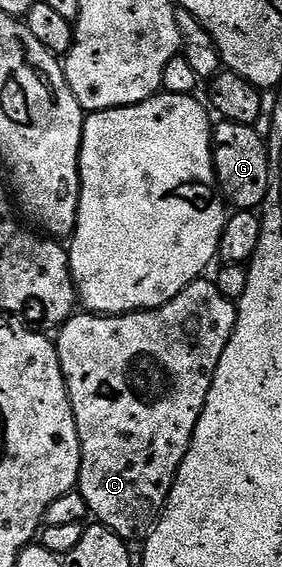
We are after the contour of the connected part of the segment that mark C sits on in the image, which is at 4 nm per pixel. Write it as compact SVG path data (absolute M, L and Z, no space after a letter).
M211 279L195 280L186 290L178 294L170 302L160 308L150 308L147 312L123 312L121 316L101 316L99 314L73 314L65 323L59 325L60 337L55 337L56 353L62 366L64 381L68 387L68 397L74 410L74 418L78 426L80 439L80 482L78 491L86 502L89 513L95 523L105 524L114 534L118 534L125 542L136 542L147 537L156 527L156 521L168 503L168 491L176 477L178 466L186 454L192 441L194 426L202 414L202 406L206 406L206 394L210 394L210 386L214 378L214 370L222 358L222 350L226 350L226 342L230 342L232 331L236 328L237 305L227 300L216 288Z

